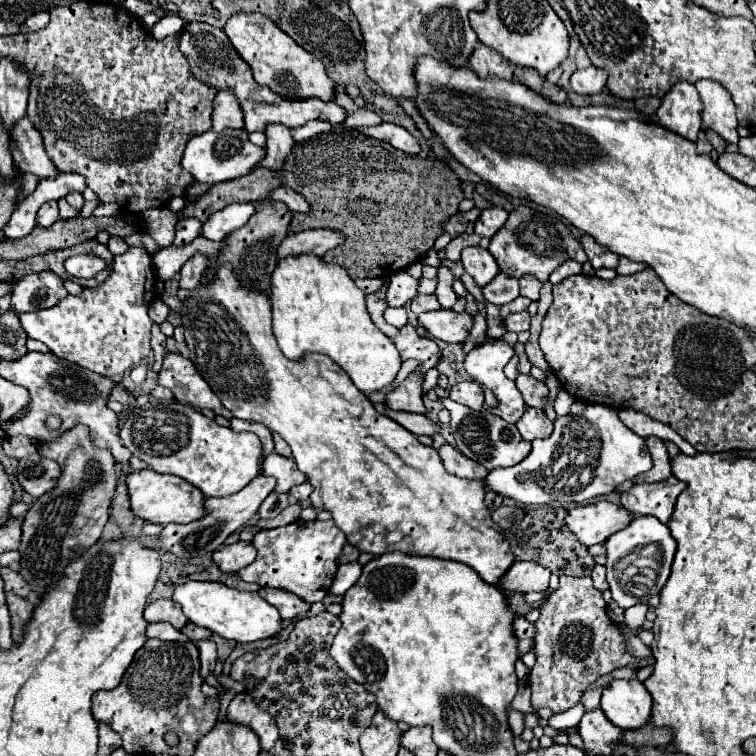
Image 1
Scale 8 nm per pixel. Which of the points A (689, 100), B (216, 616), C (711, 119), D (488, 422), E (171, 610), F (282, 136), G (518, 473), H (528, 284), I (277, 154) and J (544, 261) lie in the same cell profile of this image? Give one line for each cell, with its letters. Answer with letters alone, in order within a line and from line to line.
A
B
C
D
E
F I
G
H
J

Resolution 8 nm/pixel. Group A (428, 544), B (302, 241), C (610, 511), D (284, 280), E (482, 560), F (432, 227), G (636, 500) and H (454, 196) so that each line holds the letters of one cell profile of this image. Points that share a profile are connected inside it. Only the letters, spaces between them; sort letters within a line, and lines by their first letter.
A E
B
C
D
F H
G

